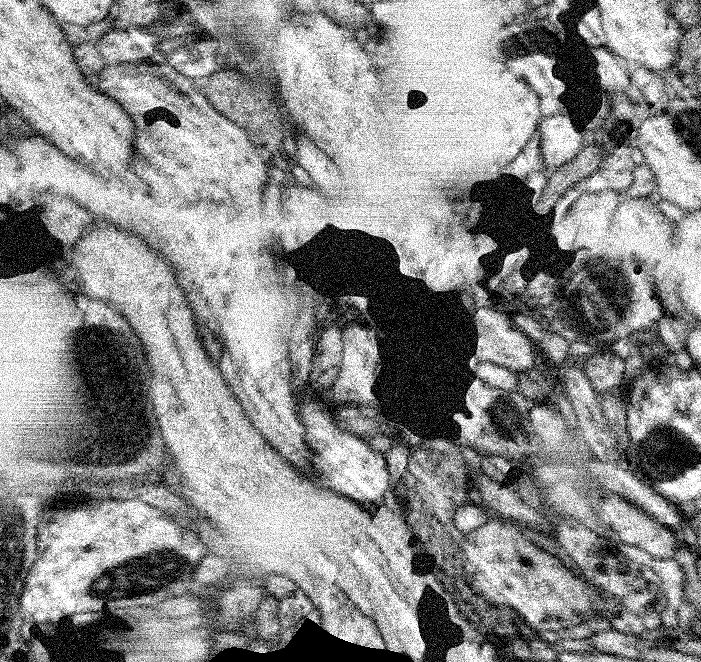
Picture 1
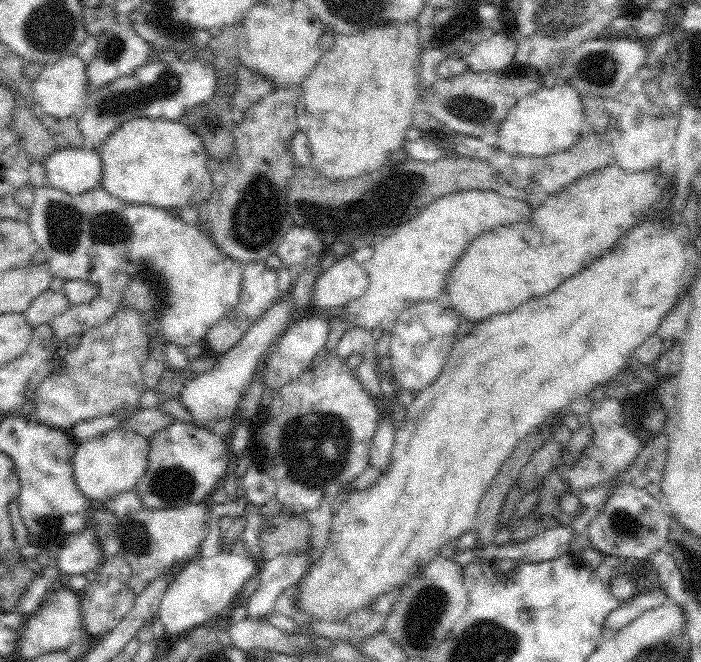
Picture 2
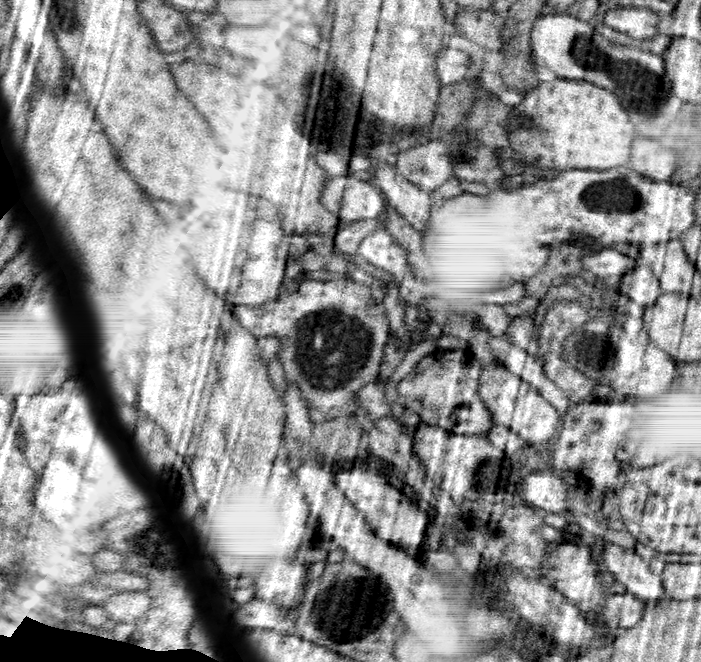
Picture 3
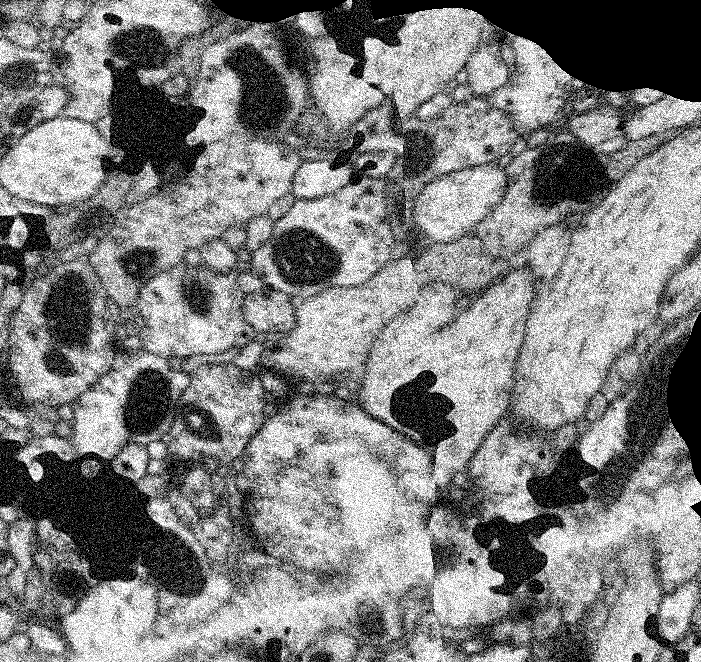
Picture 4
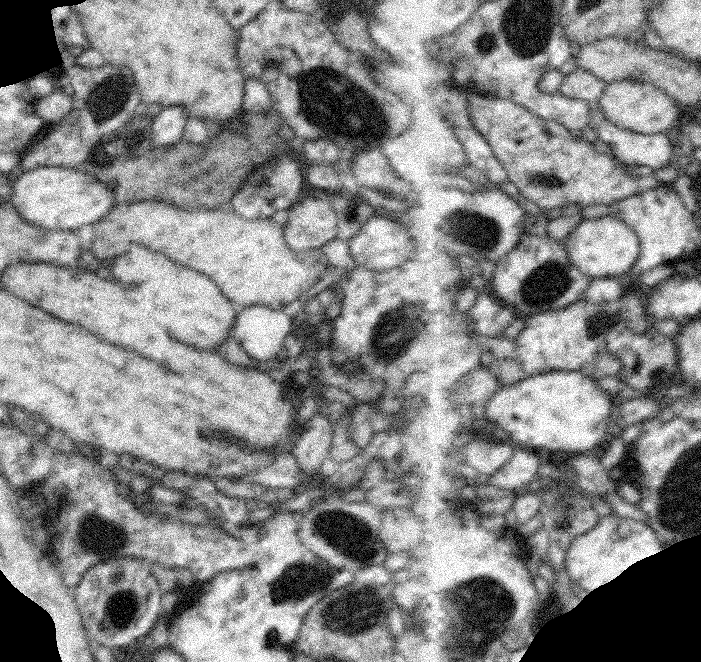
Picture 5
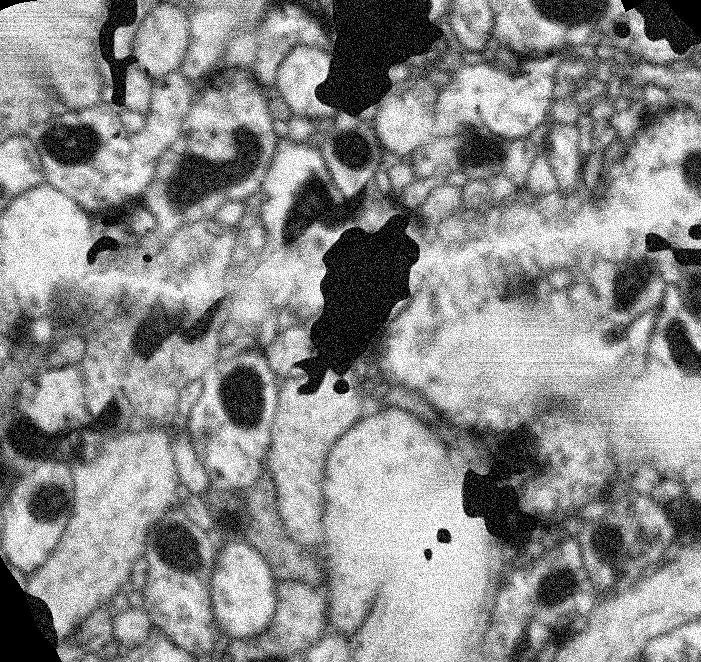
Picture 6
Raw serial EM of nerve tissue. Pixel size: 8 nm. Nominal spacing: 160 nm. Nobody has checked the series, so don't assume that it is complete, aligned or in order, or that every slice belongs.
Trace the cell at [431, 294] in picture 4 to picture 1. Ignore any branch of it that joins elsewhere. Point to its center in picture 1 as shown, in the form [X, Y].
[189, 150]

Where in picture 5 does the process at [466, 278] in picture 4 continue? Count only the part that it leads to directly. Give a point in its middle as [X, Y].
[179, 173]

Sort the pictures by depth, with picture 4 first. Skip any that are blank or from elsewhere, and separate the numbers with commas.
4, 6, 5, 2, 3, 1

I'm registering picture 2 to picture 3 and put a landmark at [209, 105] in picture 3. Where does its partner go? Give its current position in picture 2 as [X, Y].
[499, 219]

